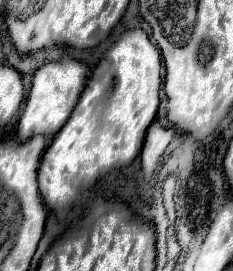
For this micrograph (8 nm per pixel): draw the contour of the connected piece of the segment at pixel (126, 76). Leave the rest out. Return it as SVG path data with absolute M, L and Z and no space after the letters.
M143 29L125 31L119 41L105 53L105 57L93 69L79 103L75 105L69 121L57 133L53 143L47 147L41 165L39 165L39 193L47 209L57 215L65 215L85 185L93 185L99 177L111 173L113 169L129 167L141 151L145 141L147 127L153 123L159 107L159 89L161 89L161 51L151 43L149 35Z

